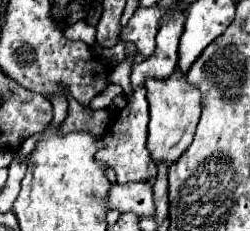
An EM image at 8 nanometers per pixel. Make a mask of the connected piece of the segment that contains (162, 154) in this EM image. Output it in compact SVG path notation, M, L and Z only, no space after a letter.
M177 68L169 78L165 80L155 80L147 78L145 80L147 88L147 102L149 102L149 152L153 154L155 162L167 160L167 164L175 162L189 146L193 140L195 126L201 116L201 92L195 84L189 84L185 74Z

